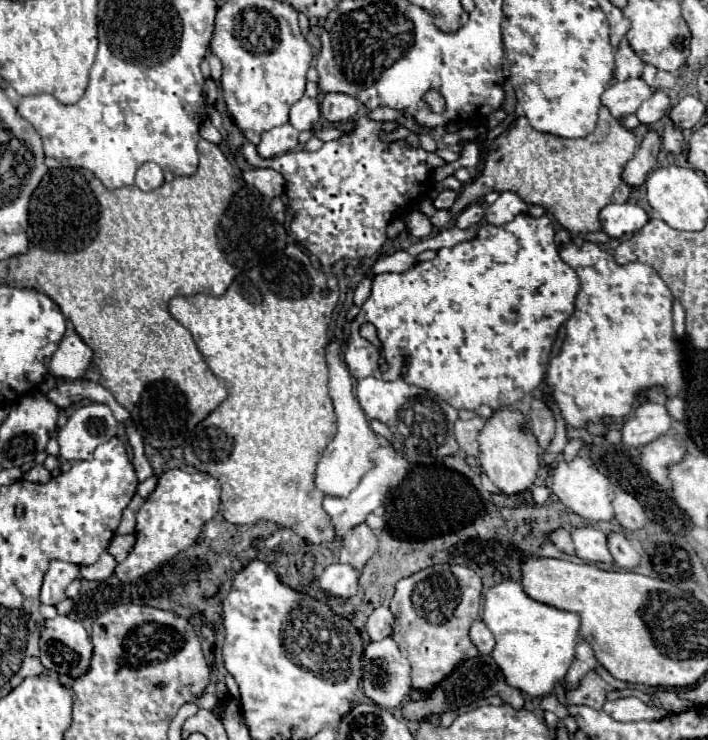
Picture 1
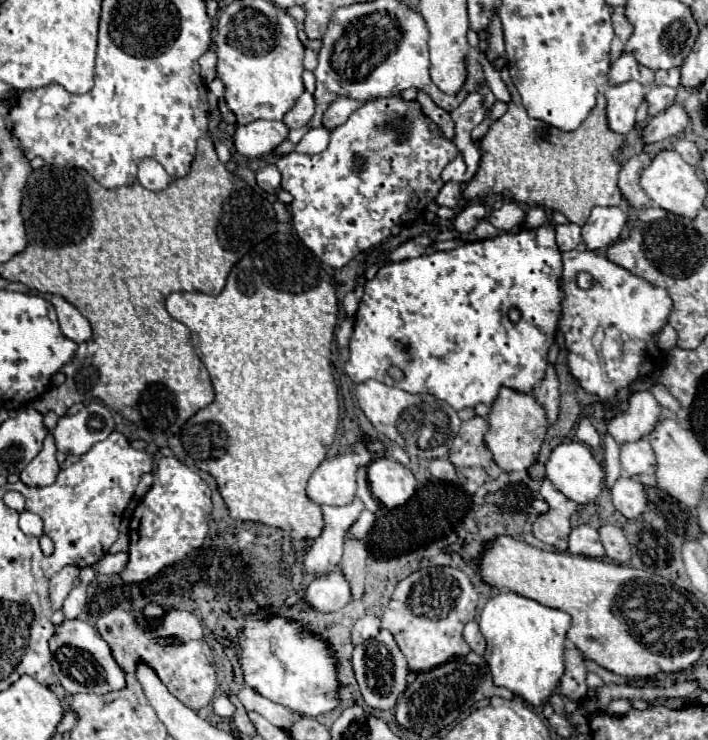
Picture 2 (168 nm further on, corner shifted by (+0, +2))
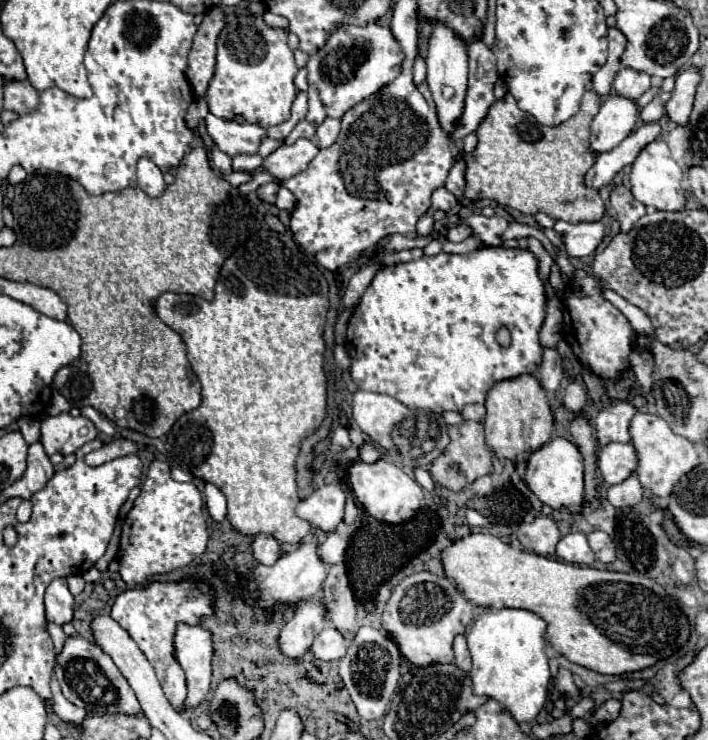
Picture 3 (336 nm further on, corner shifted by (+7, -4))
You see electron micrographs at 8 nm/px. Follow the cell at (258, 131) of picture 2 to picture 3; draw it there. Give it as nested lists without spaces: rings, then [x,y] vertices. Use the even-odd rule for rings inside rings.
[[[212,113],[206,115],[206,131],[212,137],[214,145],[230,157],[234,157],[236,153],[256,153],[260,141],[266,135],[262,127],[220,119]]]

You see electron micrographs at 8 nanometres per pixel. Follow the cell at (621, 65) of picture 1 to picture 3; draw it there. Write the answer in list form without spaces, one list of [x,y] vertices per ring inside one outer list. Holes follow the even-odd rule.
[[[624,67],[614,79],[614,89],[618,95],[636,101],[644,91],[650,89],[650,75]]]

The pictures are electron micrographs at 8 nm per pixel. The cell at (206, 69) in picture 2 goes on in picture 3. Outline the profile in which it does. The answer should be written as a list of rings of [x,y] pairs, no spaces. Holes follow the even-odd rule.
[[[212,7],[206,15],[204,21],[198,27],[198,33],[194,35],[192,49],[188,53],[188,69],[186,77],[194,89],[196,97],[204,97],[208,83],[214,75],[214,65],[216,65],[216,39],[220,31],[226,25],[226,17],[222,7]]]

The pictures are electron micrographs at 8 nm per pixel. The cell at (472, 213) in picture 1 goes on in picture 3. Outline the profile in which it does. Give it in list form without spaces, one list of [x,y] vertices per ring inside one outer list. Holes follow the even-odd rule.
[[[460,223],[460,225],[454,225],[448,229],[446,233],[446,239],[448,241],[464,241],[466,237],[472,235],[472,229],[466,225],[466,223]]]

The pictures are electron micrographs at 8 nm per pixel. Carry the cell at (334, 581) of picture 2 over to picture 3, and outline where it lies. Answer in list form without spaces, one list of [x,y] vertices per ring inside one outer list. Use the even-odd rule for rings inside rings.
[[[304,601],[296,605],[294,617],[284,625],[278,637],[278,647],[282,655],[290,661],[302,661],[306,651],[312,647],[316,631],[322,631],[324,623],[324,605],[320,601]]]

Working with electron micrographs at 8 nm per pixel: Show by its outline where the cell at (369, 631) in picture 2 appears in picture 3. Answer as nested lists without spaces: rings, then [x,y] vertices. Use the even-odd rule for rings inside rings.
[[[326,627],[314,637],[312,653],[320,661],[338,661],[344,657],[344,651],[346,651],[344,637],[334,627]]]

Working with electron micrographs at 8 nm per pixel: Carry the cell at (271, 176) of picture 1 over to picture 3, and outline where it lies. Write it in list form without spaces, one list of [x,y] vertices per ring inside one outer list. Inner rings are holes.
[[[270,183],[270,185],[258,187],[256,195],[258,195],[264,203],[274,203],[274,201],[276,201],[276,191],[278,191],[278,185],[276,185],[276,183]]]

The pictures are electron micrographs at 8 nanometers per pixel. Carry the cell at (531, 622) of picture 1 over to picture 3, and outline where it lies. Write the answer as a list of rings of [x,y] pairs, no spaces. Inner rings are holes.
[[[488,609],[466,633],[472,655],[470,679],[474,695],[486,695],[498,701],[518,723],[532,721],[546,703],[550,669],[544,653],[544,629],[546,623],[532,611]]]

